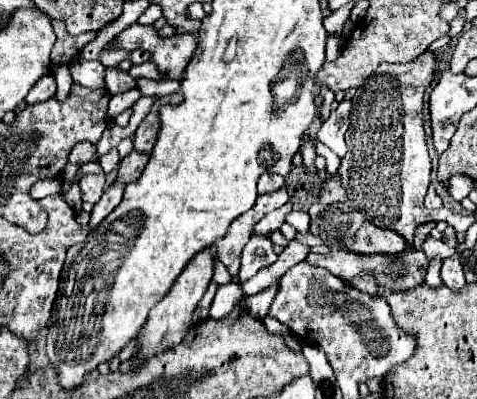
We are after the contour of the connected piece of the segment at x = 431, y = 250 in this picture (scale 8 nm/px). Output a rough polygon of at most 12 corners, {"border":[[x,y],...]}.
{"border":[[432,239],[424,241],[422,251],[430,261],[434,257],[452,257],[454,247]]}

